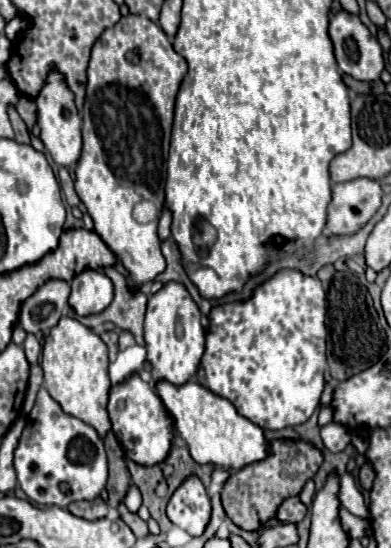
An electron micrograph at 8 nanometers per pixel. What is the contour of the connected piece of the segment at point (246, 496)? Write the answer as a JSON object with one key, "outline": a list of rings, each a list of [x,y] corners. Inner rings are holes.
{"outline":[[[274,440],[270,444],[270,456],[262,462],[254,462],[234,472],[222,490],[222,506],[226,516],[244,530],[258,530],[268,518],[272,518],[278,506],[290,498],[300,494],[306,480],[314,478],[322,464],[322,452],[306,442],[306,440]]]}

